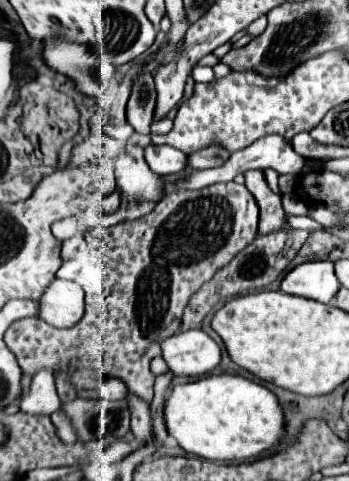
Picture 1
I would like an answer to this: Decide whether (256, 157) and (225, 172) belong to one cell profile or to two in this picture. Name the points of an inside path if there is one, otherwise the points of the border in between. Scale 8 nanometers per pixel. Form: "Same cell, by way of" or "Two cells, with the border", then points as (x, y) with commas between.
Same cell, by way of (239, 159)

